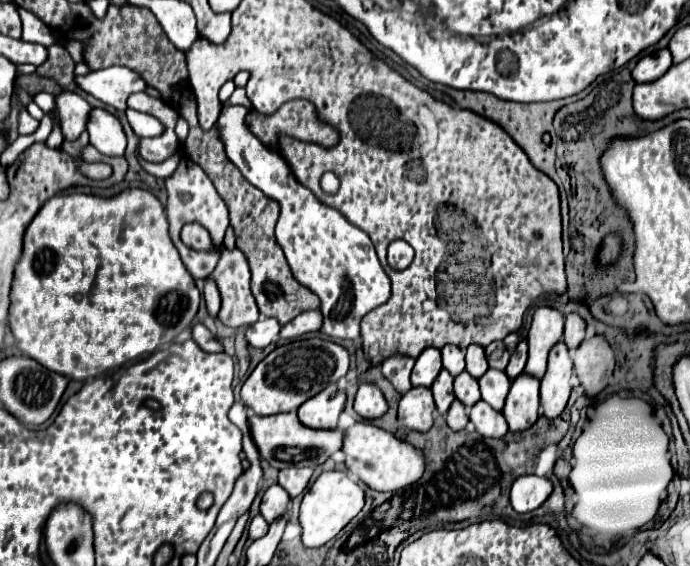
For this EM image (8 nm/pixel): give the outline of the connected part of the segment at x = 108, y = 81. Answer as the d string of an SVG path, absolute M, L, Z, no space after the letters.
M108 67L92 71L86 77L76 77L76 83L86 93L118 111L126 109L126 99L132 93L142 93L148 89L144 79L128 67Z

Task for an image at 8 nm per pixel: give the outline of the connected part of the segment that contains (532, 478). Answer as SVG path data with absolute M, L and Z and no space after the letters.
M524 475L518 477L512 485L510 505L516 513L530 513L538 509L548 499L550 493L552 493L552 483L548 479L536 475Z

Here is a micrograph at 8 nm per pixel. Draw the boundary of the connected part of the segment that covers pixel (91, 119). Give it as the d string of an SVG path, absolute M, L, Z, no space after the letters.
M92 109L88 115L86 131L90 135L90 145L96 147L102 155L122 157L126 151L126 135L120 121L106 109Z

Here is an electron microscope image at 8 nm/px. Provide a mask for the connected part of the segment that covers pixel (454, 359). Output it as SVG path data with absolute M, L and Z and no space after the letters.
M446 345L442 349L442 365L452 377L460 375L464 371L464 351L454 345Z

